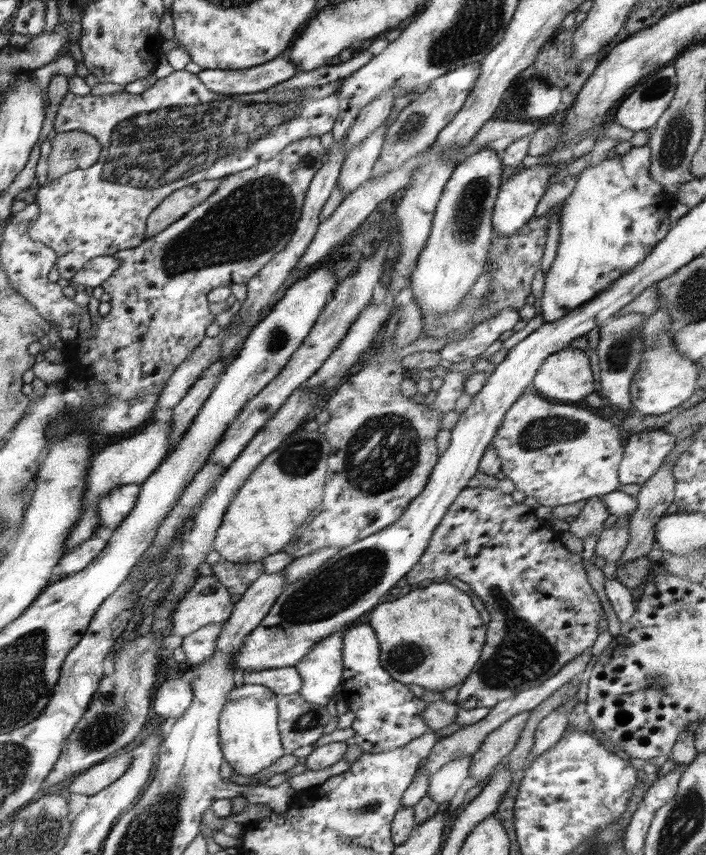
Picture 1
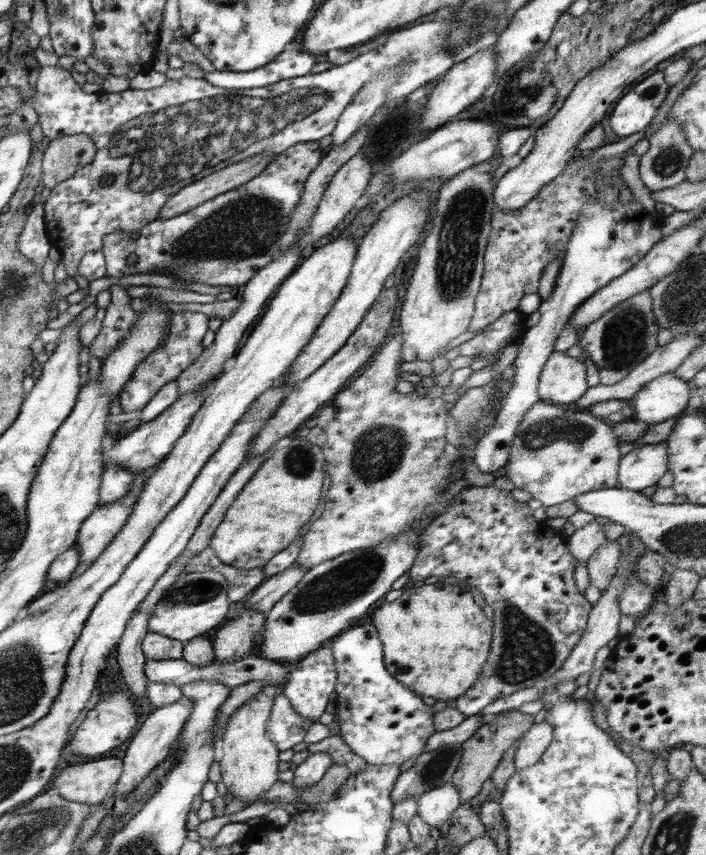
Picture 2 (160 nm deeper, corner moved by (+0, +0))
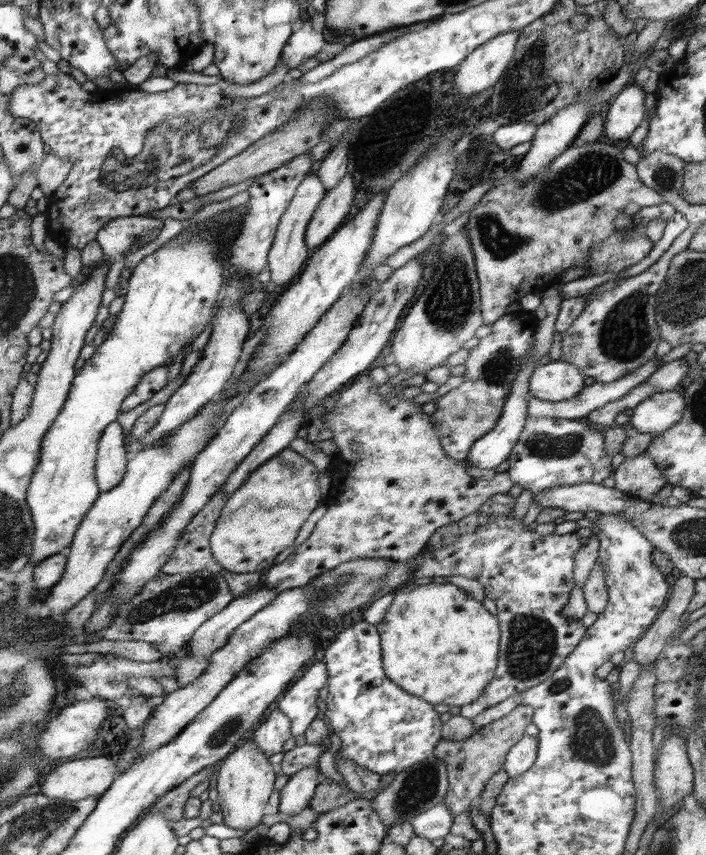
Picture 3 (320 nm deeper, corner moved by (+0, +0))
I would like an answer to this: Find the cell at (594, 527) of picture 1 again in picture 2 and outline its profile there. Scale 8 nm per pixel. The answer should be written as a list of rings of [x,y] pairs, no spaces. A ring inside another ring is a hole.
[[[593,520],[576,530],[570,538],[569,548],[578,562],[588,562],[588,559],[606,543],[603,525]]]

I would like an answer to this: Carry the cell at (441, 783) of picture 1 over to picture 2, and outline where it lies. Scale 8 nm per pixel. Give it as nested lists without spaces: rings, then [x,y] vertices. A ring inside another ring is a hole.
[[[451,779],[445,782],[445,784],[437,786],[435,790],[426,792],[423,796],[417,798],[417,814],[419,814],[419,817],[430,826],[439,828],[439,824],[444,824],[460,805],[459,789],[452,784]]]

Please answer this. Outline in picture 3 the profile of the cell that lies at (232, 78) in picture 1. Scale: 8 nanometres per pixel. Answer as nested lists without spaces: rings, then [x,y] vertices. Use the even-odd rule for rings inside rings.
[[[306,20],[301,29],[290,35],[280,65],[284,64],[288,70],[296,69],[323,50],[324,44],[324,34],[314,28],[312,20]]]

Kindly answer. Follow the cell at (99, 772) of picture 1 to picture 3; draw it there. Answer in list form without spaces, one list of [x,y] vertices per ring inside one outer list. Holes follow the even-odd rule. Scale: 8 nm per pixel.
[[[82,758],[57,766],[40,785],[39,793],[65,801],[99,798],[115,778],[116,765],[110,758]]]

